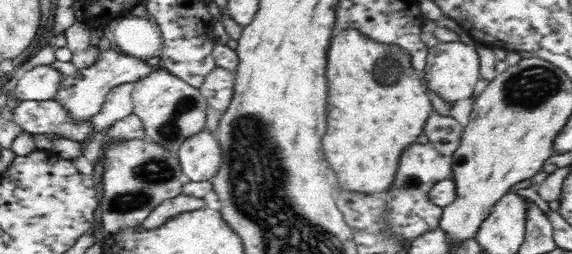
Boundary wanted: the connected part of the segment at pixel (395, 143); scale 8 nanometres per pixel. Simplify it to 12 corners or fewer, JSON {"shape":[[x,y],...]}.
{"shape":[[355,27],[327,56],[322,147],[378,194],[434,110],[403,48]]}

